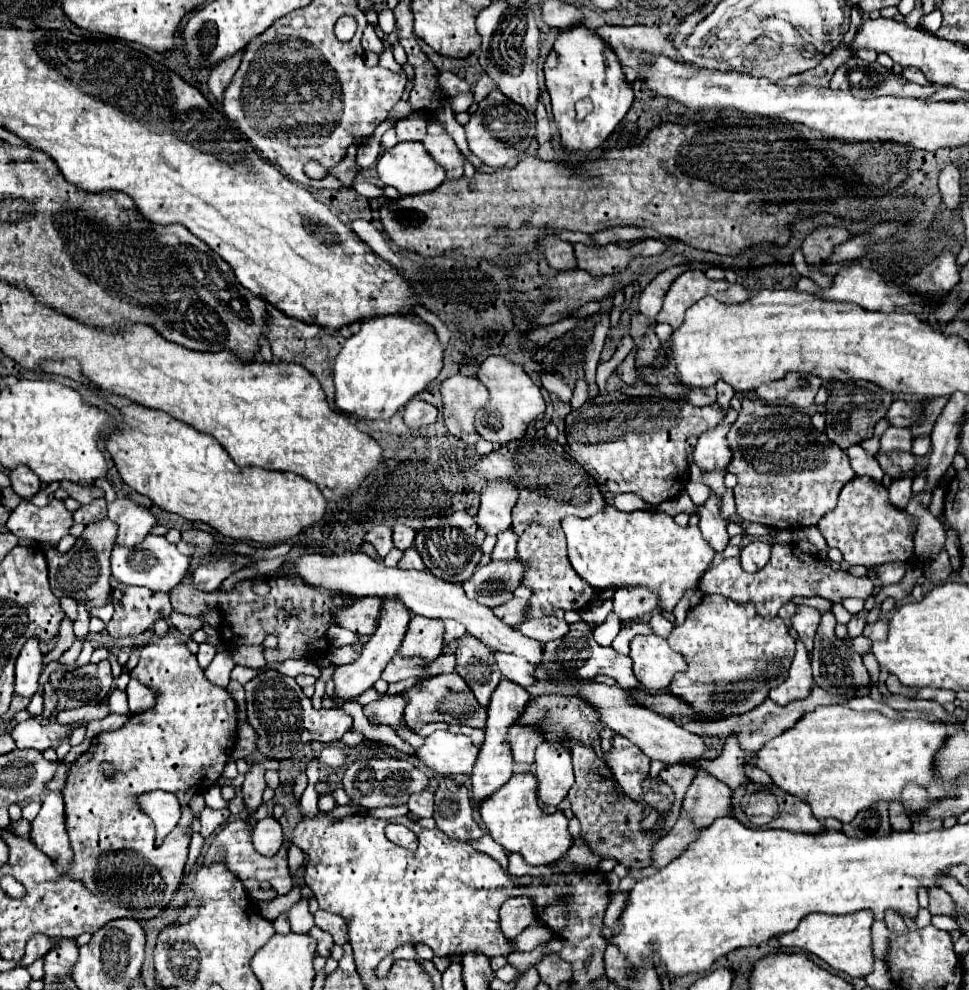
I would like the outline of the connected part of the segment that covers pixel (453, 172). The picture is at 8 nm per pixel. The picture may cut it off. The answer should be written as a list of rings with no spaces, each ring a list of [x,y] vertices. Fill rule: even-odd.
[[[440,134],[440,136],[426,136],[422,140],[426,152],[440,162],[440,166],[446,170],[446,180],[454,180],[462,176],[462,164],[464,164],[464,156],[460,154],[458,146],[454,144],[454,140],[448,134]]]

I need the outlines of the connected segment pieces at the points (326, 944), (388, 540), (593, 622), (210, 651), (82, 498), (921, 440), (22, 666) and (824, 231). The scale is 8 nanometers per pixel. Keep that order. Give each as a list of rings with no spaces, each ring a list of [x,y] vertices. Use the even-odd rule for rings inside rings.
[[[314,926],[314,928],[308,932],[308,936],[314,936],[314,940],[318,942],[318,946],[316,946],[316,952],[318,952],[320,956],[328,958],[328,956],[330,956],[330,948],[332,948],[332,944],[334,944],[332,936],[330,936],[328,932],[320,930],[318,926]]]
[[[374,526],[364,538],[370,544],[374,544],[380,558],[384,558],[394,548],[394,544],[392,544],[392,528],[388,528],[388,526]]]
[[[612,598],[602,602],[600,606],[586,606],[578,614],[580,614],[582,622],[586,622],[590,628],[594,628],[594,626],[598,626],[598,624],[602,624],[606,620],[610,610],[612,610]]]
[[[206,642],[200,644],[200,649],[198,650],[198,663],[200,668],[206,668],[208,664],[213,660],[218,649],[222,649],[222,646],[211,646],[210,644],[206,644]]]
[[[66,480],[60,482],[60,488],[66,490],[68,496],[78,500],[80,504],[90,504],[92,500],[104,496],[104,492],[100,488],[96,488],[96,486],[78,486],[78,484],[72,484],[72,482],[66,482]]]
[[[918,436],[912,444],[912,454],[916,456],[926,456],[930,450],[930,436]]]
[[[28,638],[16,660],[16,694],[34,696],[38,688],[38,676],[42,672],[42,652],[36,638]]]
[[[820,226],[820,228],[816,228],[802,242],[802,252],[806,256],[806,262],[810,266],[816,266],[818,262],[822,262],[830,256],[830,252],[836,244],[846,242],[848,238],[850,238],[850,234],[848,234],[846,228],[838,228],[838,226]]]

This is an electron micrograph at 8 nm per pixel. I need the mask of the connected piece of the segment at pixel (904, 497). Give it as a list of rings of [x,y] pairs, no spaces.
[[[912,476],[894,480],[892,486],[888,488],[888,492],[890,492],[890,502],[892,502],[892,506],[904,510],[906,504],[910,502],[910,498],[912,498]]]

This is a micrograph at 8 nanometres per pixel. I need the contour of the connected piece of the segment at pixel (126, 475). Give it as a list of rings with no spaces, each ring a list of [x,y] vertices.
[[[100,394],[124,414],[124,426],[112,430],[110,438],[106,440],[106,448],[112,454],[122,480],[136,492],[148,496],[162,510],[174,512],[188,520],[206,522],[222,536],[234,540],[254,540],[266,546],[282,544],[324,518],[328,502],[326,498],[322,498],[322,492],[318,490],[318,486],[314,486],[314,482],[306,482],[306,478],[298,478],[298,474],[290,472],[238,468],[214,436],[198,432],[192,426],[174,420],[166,412],[144,408],[114,394]]]

